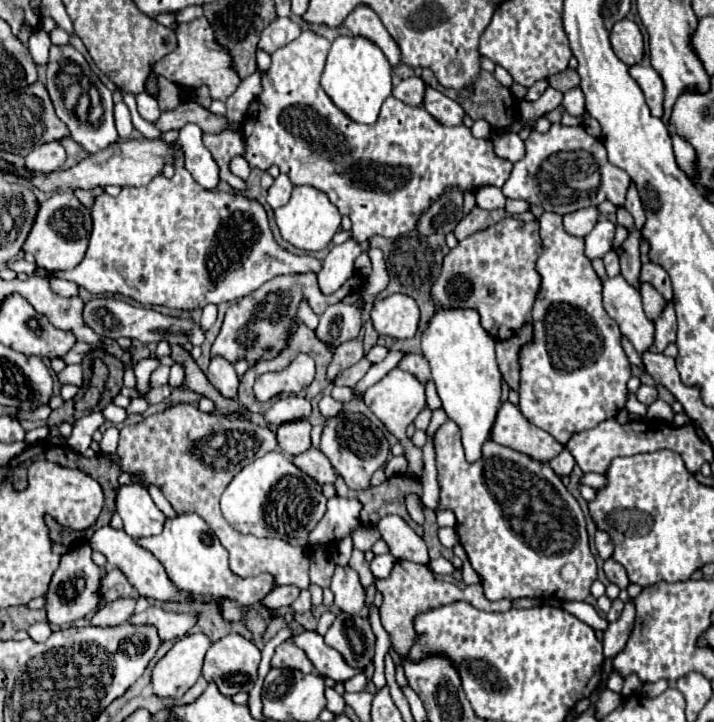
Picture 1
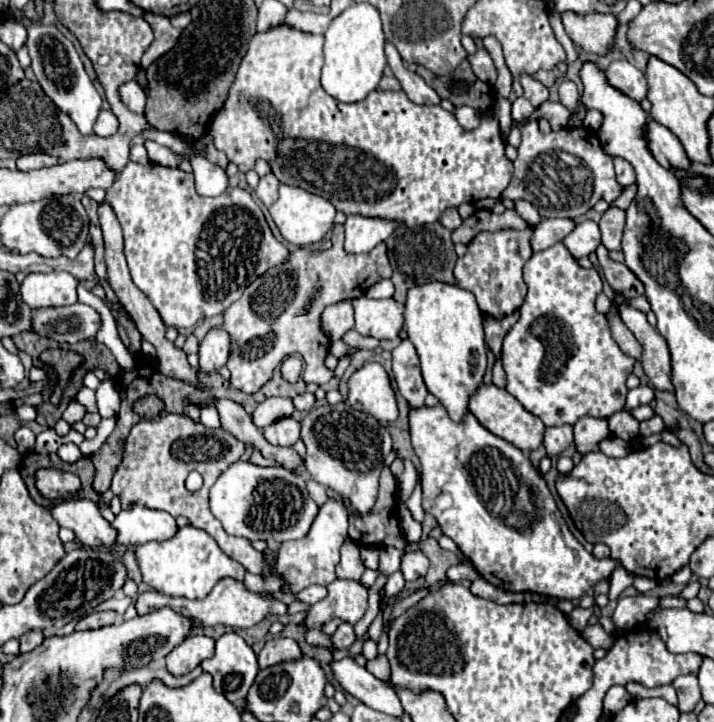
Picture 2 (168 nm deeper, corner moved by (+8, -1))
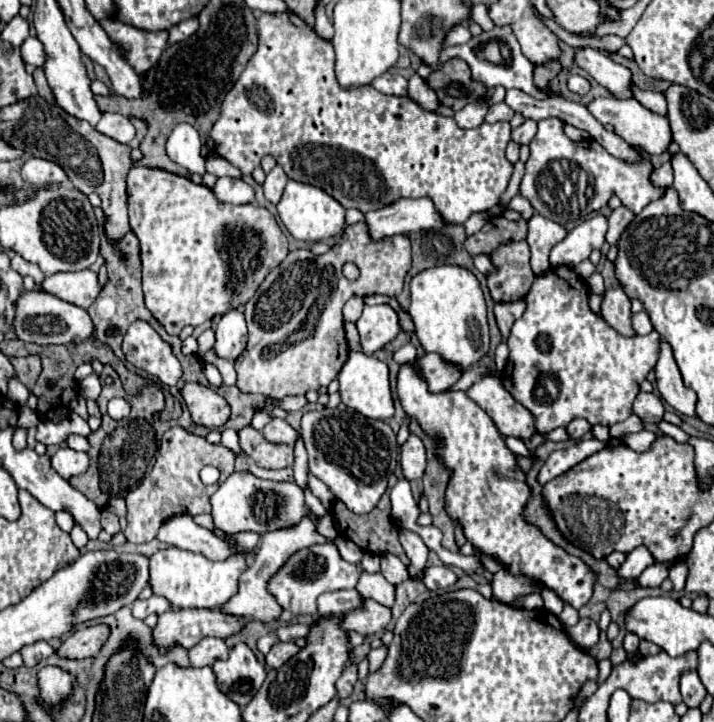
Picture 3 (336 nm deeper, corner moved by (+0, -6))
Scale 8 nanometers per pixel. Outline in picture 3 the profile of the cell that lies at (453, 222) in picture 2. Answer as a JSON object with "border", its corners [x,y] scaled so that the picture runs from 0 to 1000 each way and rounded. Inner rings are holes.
{"border":[[[662,295],[662,298],[648,309],[648,314],[651,314],[654,325],[662,325],[662,323],[668,323],[668,320],[679,312],[679,306],[682,306],[682,295]]]}

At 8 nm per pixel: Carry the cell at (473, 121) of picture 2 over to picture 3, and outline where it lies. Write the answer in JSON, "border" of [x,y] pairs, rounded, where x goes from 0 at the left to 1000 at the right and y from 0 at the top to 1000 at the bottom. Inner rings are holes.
{"border":[[[665,140],[665,143],[651,145],[646,154],[640,154],[637,168],[646,179],[662,179],[662,176],[671,176],[679,168],[679,157],[682,157],[682,143]]]}

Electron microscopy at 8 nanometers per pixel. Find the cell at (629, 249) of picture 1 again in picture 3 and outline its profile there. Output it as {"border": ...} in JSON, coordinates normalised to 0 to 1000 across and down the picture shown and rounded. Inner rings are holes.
{"border":[[[873,284],[856,295],[853,320],[850,320],[850,337],[853,339],[864,339],[864,331],[870,331],[873,320],[884,309],[884,303],[887,303],[887,295],[878,287],[873,287]]]}

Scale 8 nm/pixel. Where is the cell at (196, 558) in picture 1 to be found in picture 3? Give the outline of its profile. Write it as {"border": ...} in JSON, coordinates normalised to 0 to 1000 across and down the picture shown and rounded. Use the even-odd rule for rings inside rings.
{"border":[[[234,758],[209,771],[211,802],[209,810],[217,824],[228,824],[239,832],[242,841],[290,841],[304,843],[312,838],[329,819],[338,794],[346,788],[346,777],[338,769],[324,769],[312,777],[296,777],[282,766],[256,763],[248,758]]]}

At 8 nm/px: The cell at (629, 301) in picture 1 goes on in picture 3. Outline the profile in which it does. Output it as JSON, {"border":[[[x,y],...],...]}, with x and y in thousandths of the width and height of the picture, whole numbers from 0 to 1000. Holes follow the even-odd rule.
{"border":[[[926,470],[926,486],[923,500],[917,506],[917,522],[920,522],[920,539],[926,550],[951,572],[973,578],[973,555],[976,547],[971,539],[959,536],[951,508],[943,497],[943,483],[937,481],[934,470]]]}

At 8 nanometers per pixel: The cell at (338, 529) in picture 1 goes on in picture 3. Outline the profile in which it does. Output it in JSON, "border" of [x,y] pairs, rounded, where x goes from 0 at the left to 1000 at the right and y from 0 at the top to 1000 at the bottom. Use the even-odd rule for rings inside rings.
{"border":[[[452,752],[452,755],[436,755],[424,758],[408,774],[382,796],[377,807],[377,819],[388,827],[391,838],[402,846],[416,852],[444,852],[444,827],[455,819],[472,819],[472,816],[494,816],[500,810],[500,802],[506,796],[506,788],[500,783],[489,783],[475,769],[472,755]]]}

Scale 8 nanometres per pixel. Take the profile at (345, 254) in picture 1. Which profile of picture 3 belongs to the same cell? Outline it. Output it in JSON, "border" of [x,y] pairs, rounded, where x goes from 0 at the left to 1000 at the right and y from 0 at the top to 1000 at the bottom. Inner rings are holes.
{"border":[[[559,276],[545,287],[517,292],[511,298],[511,309],[517,309],[517,325],[522,331],[539,331],[545,325],[573,325],[592,317],[615,317],[620,314],[618,298],[609,292],[606,278],[592,276]]]}

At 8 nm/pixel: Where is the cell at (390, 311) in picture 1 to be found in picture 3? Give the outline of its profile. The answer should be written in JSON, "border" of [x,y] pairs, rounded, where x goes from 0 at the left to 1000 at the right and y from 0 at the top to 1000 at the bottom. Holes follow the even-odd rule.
{"border":[[[511,422],[506,442],[500,445],[500,458],[506,464],[506,481],[514,492],[522,492],[528,483],[548,475],[562,453],[556,434],[545,422]]]}

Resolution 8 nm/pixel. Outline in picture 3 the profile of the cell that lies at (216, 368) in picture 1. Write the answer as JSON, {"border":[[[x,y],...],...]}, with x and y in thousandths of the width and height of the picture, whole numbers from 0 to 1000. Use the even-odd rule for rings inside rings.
{"border":[[[326,428],[315,434],[304,450],[298,486],[310,497],[329,500],[343,486],[343,475],[346,475],[343,439],[335,428]]]}

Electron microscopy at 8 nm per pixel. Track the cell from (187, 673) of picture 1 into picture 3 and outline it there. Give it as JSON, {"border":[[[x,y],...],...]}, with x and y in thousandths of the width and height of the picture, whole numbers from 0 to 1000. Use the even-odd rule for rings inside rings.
{"border":[[[290,882],[279,888],[270,899],[265,899],[268,924],[290,924],[290,921],[298,921],[304,913],[318,913],[318,907],[321,907],[321,899],[315,888],[298,885],[298,882]]]}

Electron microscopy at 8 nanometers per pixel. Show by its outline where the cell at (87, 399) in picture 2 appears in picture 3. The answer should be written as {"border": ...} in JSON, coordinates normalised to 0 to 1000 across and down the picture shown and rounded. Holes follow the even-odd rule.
{"border":[[[130,517],[127,522],[116,525],[113,528],[113,550],[116,553],[127,553],[127,555],[136,555],[139,553],[139,544],[141,544],[141,533],[139,533],[139,522]]]}

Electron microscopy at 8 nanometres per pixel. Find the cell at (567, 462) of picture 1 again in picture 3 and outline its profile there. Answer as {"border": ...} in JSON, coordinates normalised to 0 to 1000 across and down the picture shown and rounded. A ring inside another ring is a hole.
{"border":[[[803,580],[803,583],[794,589],[797,611],[811,611],[814,602],[819,602],[822,597],[828,597],[828,589],[825,589],[819,580]]]}

